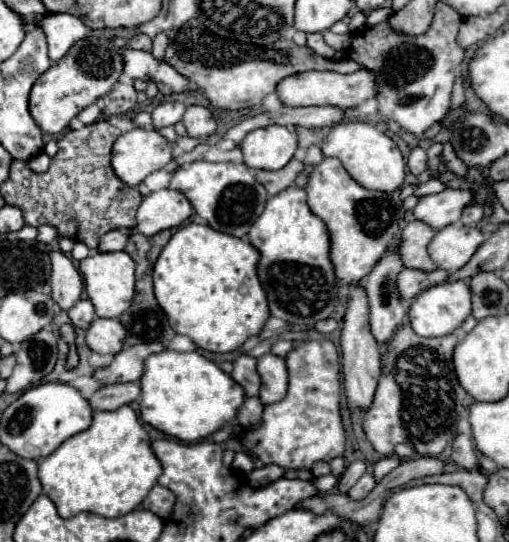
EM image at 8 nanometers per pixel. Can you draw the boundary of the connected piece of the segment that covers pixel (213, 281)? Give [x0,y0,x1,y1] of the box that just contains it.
[153,224,269,352]

